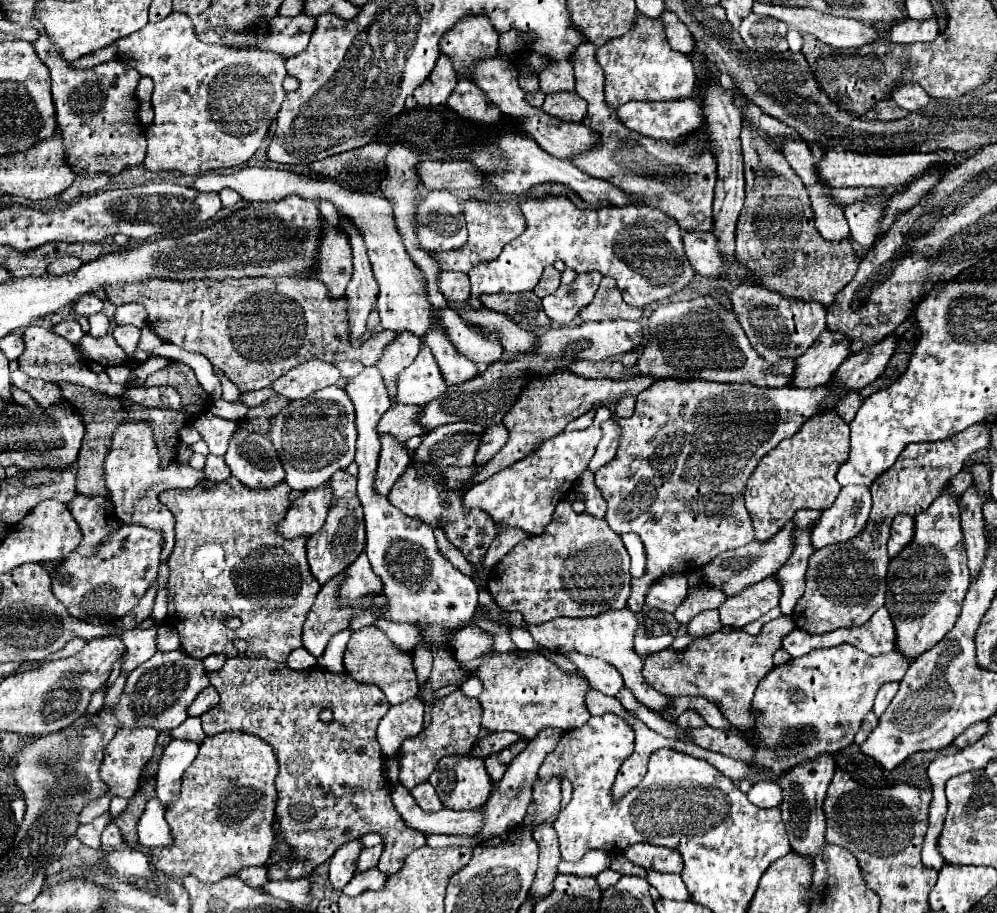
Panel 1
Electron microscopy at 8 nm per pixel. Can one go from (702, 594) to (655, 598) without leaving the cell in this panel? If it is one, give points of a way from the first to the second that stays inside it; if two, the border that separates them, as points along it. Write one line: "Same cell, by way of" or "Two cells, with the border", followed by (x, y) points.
Two cells, with the border (674, 614), (676, 612), (676, 609), (679, 609), (679, 606), (683, 603), (683, 600), (687, 597), (688, 578), (686, 573)

